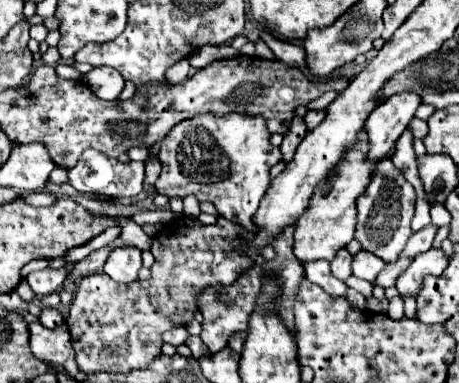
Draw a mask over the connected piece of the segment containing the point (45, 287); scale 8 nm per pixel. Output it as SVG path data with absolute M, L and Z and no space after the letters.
M70 262L70 264L66 264L66 266L58 268L58 270L44 268L40 272L30 272L28 278L26 278L26 282L30 284L30 288L38 296L46 296L46 294L52 294L52 292L60 290L62 284L64 284L64 280L74 272L74 268L76 268L76 264Z

